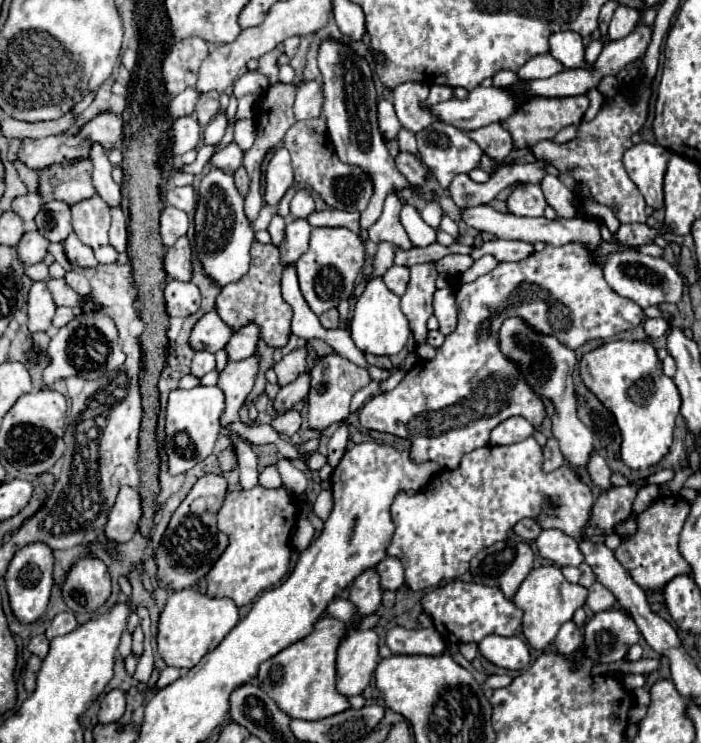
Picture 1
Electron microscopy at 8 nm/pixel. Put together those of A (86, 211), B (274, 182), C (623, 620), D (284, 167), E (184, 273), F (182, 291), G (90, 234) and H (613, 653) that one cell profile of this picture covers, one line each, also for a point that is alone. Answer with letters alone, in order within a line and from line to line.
A G
B D
C H
E
F

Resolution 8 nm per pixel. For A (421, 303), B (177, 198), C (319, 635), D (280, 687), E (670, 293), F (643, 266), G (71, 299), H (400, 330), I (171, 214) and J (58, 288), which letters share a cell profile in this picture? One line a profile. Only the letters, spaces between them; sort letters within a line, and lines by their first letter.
A
B
C D
E F
G J
H
I

